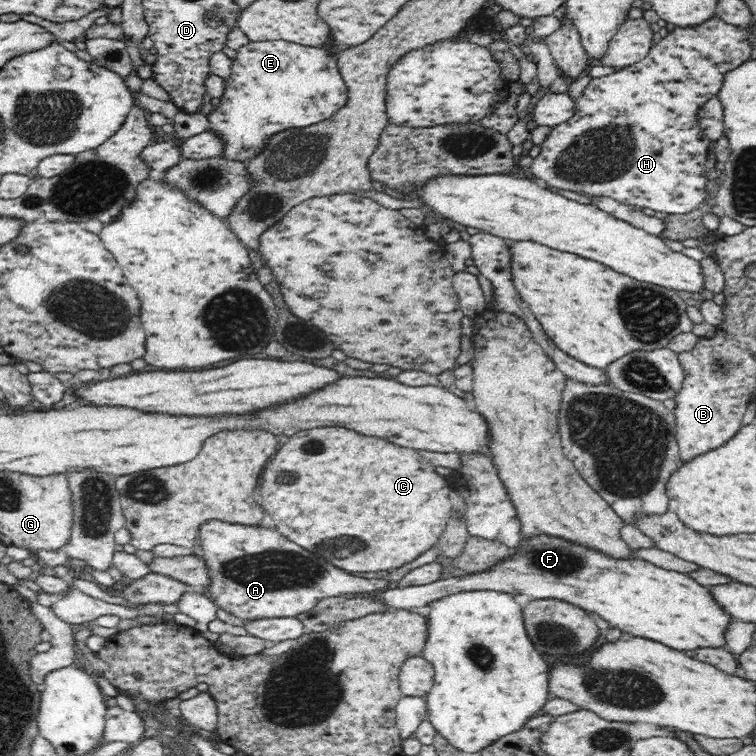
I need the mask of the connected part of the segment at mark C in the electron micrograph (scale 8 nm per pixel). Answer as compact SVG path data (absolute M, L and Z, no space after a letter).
M314 428L314 430L310 430L310 432L298 432L298 434L294 434L292 438L288 438L288 442L274 454L274 458L269 460L268 464L263 468L264 472L261 472L262 483L259 483L261 496L260 506L264 508L264 510L268 512L268 516L274 520L274 522L270 520L270 525L278 530L281 535L284 534L288 540L296 542L298 546L302 546L302 548L306 548L306 550L316 550L316 546L320 544L320 540L325 540L326 553L324 553L325 556L324 554L322 554L322 556L324 558L335 558L327 563L332 564L332 566L338 568L338 570L344 570L348 573L395 571L406 564L412 563L415 558L418 558L427 550L430 550L432 546L437 545L436 542L438 542L438 539L442 536L448 524L448 518L450 518L452 514L453 503L450 501L450 497L453 492L446 485L446 478L438 474L438 472L434 470L434 467L435 466L432 466L428 461L424 460L422 456L418 458L418 452L416 452L416 450L398 448L398 446L386 442L386 440L380 440L380 438L362 436L362 434L356 434L356 432L346 430L346 428Z

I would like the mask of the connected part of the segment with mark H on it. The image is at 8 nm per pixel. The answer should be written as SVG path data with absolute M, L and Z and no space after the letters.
M716 16L696 28L675 27L666 38L661 38L660 42L650 49L648 56L645 56L641 61L608 76L594 78L584 88L580 96L574 98L576 105L574 116L565 123L551 127L550 133L541 144L538 156L533 158L529 166L532 175L544 180L548 189L554 187L556 190L571 190L590 197L604 196L614 199L620 204L630 205L633 208L650 208L655 212L666 212L666 214L689 213L706 198L706 182L709 181L708 176L706 176L706 168L712 160L712 149L710 148L712 140L706 137L702 132L702 128L699 127L699 110L705 106L707 100L717 96L722 84L724 84L724 80L726 80L725 74L749 60L750 52L752 52L752 47L750 47L750 43L746 39L744 28L726 24Z

